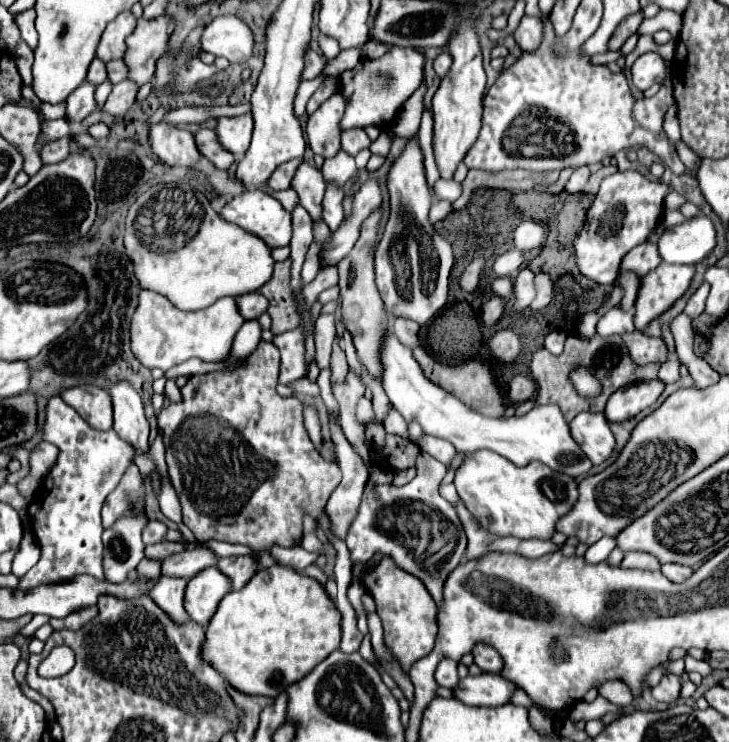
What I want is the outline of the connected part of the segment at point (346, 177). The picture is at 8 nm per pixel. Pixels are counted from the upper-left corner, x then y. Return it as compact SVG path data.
M338 151L336 157L326 159L322 165L322 175L326 183L332 183L336 187L344 187L356 173L356 165L354 165L354 157L348 155L346 151Z

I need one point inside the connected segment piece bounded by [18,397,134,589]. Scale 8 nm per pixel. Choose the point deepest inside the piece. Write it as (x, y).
(65, 512)

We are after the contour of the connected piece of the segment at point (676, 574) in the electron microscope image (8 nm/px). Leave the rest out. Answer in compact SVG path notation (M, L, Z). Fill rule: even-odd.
M668 563L668 565L662 565L662 573L664 573L672 583L684 583L684 581L692 575L692 569L690 569L690 567L682 567L682 565Z

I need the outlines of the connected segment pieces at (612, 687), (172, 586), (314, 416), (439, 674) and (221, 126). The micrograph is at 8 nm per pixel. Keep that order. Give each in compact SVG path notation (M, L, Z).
M610 680L604 682L599 688L599 694L606 698L610 703L626 707L632 703L632 691L624 681Z
M160 577L160 581L156 583L156 587L150 593L152 601L164 613L168 613L168 617L172 617L172 621L176 621L176 625L186 625L190 621L190 617L184 609L186 583L188 581L176 579L176 577Z
M304 405L304 425L306 425L306 431L308 431L312 443L320 451L324 445L324 437L322 437L322 427L320 427L320 415L312 405Z
M442 659L438 669L436 669L436 681L442 687L454 689L458 685L458 681L460 681L460 677L458 677L458 663L452 661L452 659Z
M244 113L240 117L220 117L218 119L218 141L234 153L236 157L242 157L248 151L250 137L252 137L252 113Z

